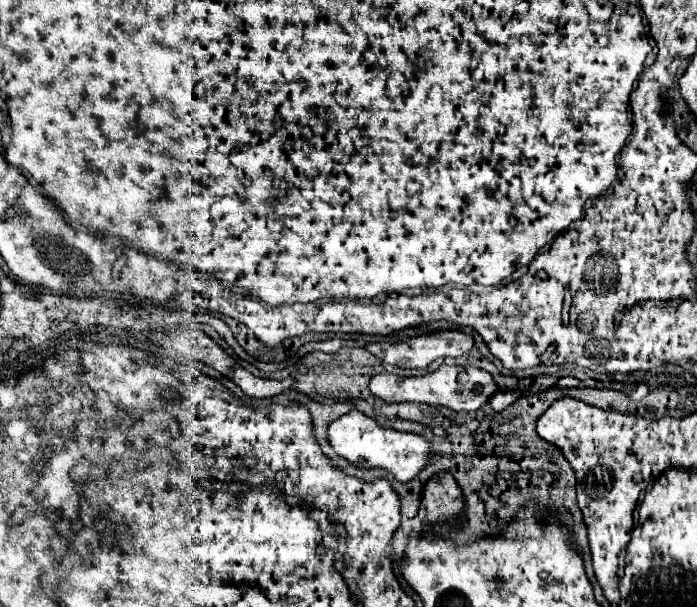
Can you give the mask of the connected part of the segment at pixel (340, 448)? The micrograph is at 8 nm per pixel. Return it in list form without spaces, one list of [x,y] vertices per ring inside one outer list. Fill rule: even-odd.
[[[350,411],[348,415],[342,415],[340,419],[332,421],[328,427],[328,443],[336,451],[336,455],[346,459],[348,463],[354,463],[364,469],[384,469],[402,483],[412,481],[422,471],[428,457],[442,455],[438,451],[432,451],[426,437],[406,431],[384,429],[372,417],[360,411]]]

